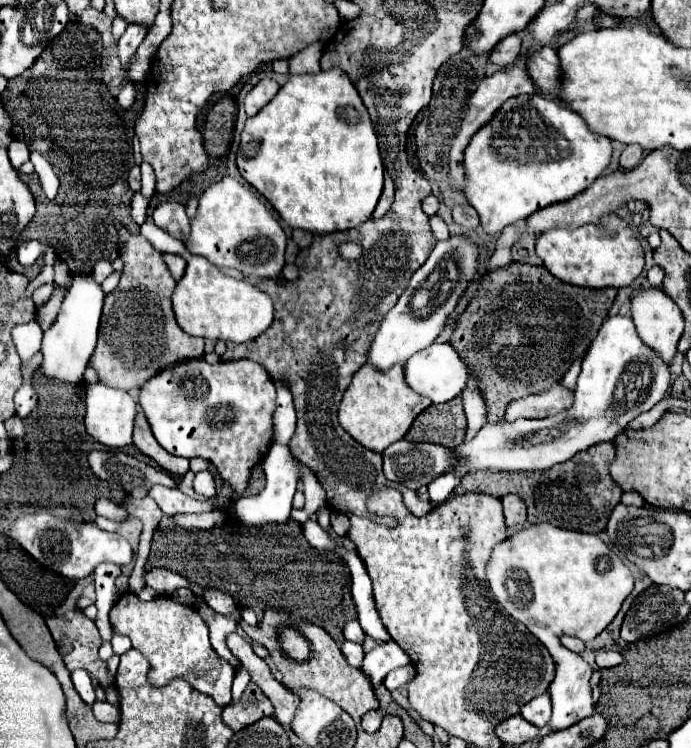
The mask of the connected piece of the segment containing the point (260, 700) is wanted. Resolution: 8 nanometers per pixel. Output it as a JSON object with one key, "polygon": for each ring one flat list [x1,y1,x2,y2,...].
{"polygon":[[248,685,240,697,240,701,230,703,222,711,222,719,226,725,230,725,234,731,240,731,252,723,256,723,262,717,272,717,274,707,270,701,266,701,266,695,258,685]]}

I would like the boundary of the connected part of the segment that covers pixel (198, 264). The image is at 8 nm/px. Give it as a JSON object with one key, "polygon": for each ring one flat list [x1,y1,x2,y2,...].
{"polygon":[[184,251,182,257,188,261,188,267,172,293,172,305,176,321,184,333,214,341,222,339,232,343,246,343,256,339,272,325,274,303,264,291,260,291,256,285,224,275,210,261,202,257,190,257,188,251]]}

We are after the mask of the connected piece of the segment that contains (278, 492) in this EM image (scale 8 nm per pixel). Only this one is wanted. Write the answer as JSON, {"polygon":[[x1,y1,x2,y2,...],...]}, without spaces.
{"polygon":[[272,445,268,453,262,459,262,469,266,475,266,487,258,495,242,495,238,501,230,505,230,515,240,521,244,527,262,527,270,523,286,523,292,513,292,499,296,493,296,483,300,479,300,469,296,467,296,461,286,445]]}

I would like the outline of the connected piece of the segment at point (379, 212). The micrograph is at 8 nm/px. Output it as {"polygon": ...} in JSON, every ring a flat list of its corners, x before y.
{"polygon":[[386,173,386,175,384,175,384,191,382,191,382,197,380,197,378,205,376,205,374,217,382,217,382,215,390,209,392,199,394,199,394,181,392,181,390,173]]}

